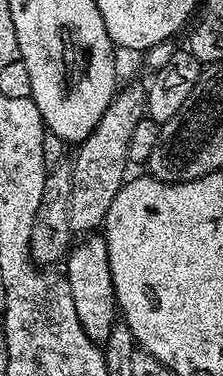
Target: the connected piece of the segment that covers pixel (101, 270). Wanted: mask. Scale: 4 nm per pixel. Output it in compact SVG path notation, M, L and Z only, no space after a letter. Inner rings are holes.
M88 235L77 240L67 252L68 297L67 300L78 314L78 323L90 339L103 343L118 322L118 306L114 279L110 275L110 255L106 251L106 239L102 235ZM80 241L80 242L78 242Z

